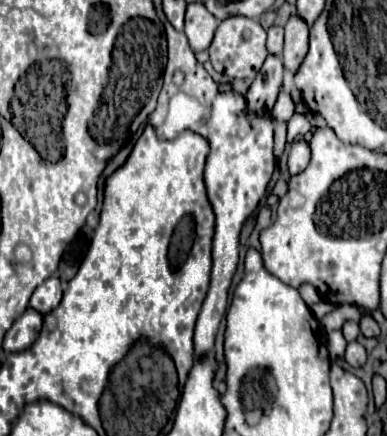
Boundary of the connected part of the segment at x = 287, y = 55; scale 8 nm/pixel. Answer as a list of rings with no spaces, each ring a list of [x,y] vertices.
[[[292,16],[286,24],[286,38],[284,38],[284,54],[282,62],[288,72],[296,72],[300,62],[304,62],[308,52],[308,26],[302,18]]]

